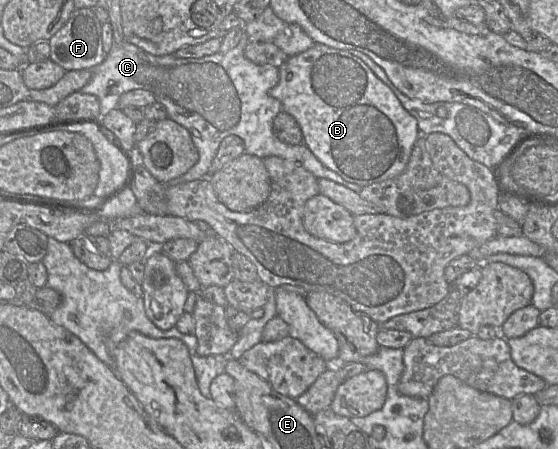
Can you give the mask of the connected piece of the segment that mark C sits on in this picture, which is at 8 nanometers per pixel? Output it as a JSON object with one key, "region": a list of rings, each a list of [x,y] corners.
{"region":[[[244,32],[238,44],[226,53],[217,52],[201,58],[177,58],[173,54],[152,55],[128,41],[114,42],[105,60],[90,68],[93,69],[93,76],[80,92],[99,99],[100,116],[103,117],[118,107],[123,93],[135,89],[147,90],[166,107],[168,118],[188,129],[199,154],[198,161],[181,177],[166,183],[167,186],[207,178],[222,140],[236,135],[243,139],[246,154],[260,158],[279,156],[300,162],[315,177],[329,179],[359,193],[365,186],[348,182],[324,166],[304,143],[286,144],[275,136],[273,121],[282,111],[282,103],[270,96],[269,90],[279,82],[279,68],[258,65],[247,59],[244,52],[249,43]]]}

